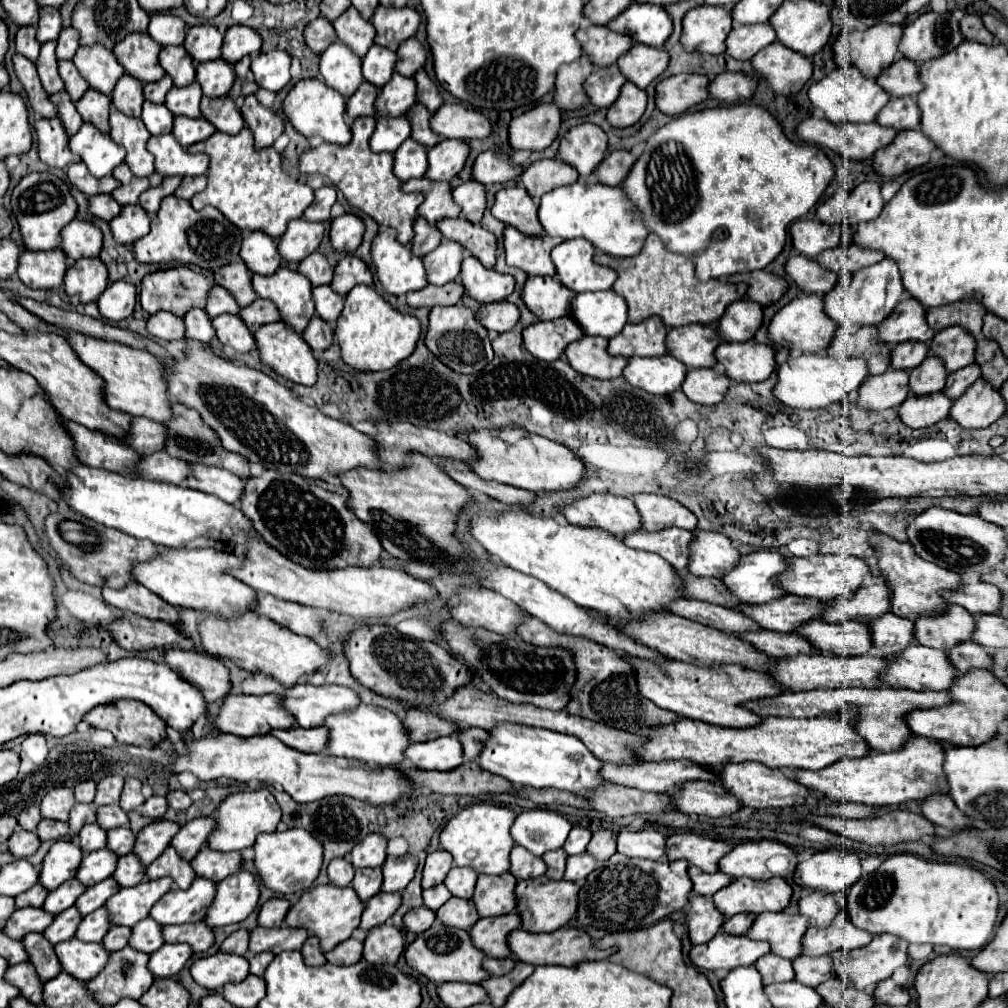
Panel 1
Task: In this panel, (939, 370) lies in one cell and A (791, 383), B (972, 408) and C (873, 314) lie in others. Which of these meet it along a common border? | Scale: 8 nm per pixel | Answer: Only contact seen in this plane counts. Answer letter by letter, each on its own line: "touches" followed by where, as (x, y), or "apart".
A: apart
B: apart
C: apart

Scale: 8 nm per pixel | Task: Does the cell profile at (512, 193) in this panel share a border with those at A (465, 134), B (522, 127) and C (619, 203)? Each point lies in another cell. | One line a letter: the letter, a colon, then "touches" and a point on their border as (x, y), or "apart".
A: apart
B: apart
C: touches (538, 218)

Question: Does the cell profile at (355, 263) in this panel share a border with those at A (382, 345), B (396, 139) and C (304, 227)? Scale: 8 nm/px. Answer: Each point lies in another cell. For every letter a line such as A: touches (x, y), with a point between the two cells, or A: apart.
A: touches (356, 285)
B: apart
C: apart

